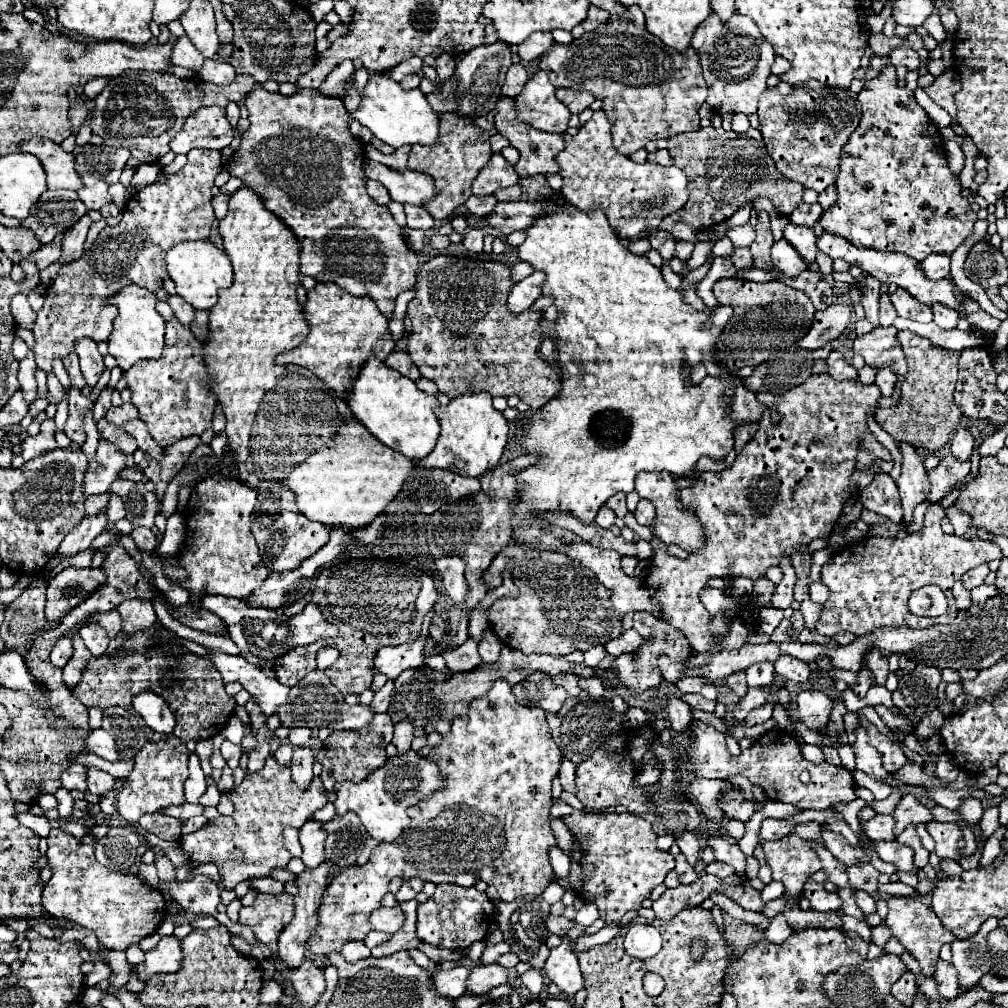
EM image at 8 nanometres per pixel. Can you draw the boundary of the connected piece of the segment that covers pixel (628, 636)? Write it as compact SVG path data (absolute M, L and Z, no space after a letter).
M627 629L627 631L621 633L619 639L609 641L609 643L605 645L605 649L607 649L609 655L619 657L619 655L623 655L623 653L627 653L627 651L635 651L641 643L643 643L643 637L637 635L633 629Z

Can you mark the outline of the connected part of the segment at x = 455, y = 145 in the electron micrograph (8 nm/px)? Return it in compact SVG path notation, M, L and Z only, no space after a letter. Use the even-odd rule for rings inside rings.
M495 111L485 115L485 127L483 119L477 121L465 121L453 115L443 115L439 123L439 141L435 145L413 145L409 153L409 169L421 171L425 175L431 175L435 181L435 197L423 205L437 221L449 219L459 205L463 205L473 193L471 193L471 183L477 177L479 169L491 159L491 143L489 139L497 133L495 129Z

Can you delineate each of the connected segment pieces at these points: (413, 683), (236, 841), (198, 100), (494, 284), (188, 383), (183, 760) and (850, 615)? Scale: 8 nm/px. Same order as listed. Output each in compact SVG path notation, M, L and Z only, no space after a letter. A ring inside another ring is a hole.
M505 647L501 651L501 657L495 665L481 665L471 675L469 673L461 675L461 673L449 671L451 677L445 679L441 671L433 671L429 667L403 671L395 681L395 689L393 689L393 697L391 697L391 709L387 709L387 715L391 717L393 723L407 721L413 727L425 727L427 723L435 723L439 719L451 721L451 717L455 719L457 715L465 713L467 703L471 699L487 693L487 689L491 689L493 681L505 679L505 681L509 681L509 685L517 685L529 673L531 673L531 669L519 669L515 665L515 651L509 649L509 647Z
M269 755L259 773L247 775L239 787L231 789L231 801L235 811L229 817L217 817L203 829L179 839L183 853L191 861L215 863L219 867L223 889L235 889L235 885L241 881L269 877L275 869L285 869L291 853L283 845L283 829L289 825L301 827L327 803L327 795L323 793L323 783L319 777L313 779L307 791L297 789L291 779L291 769L279 765L275 757Z
M127 71L115 79L111 79L105 89L95 97L95 109L91 113L91 131L103 139L103 145L109 147L125 147L131 151L133 157L141 159L143 163L157 163L167 151L171 137L183 127L185 119L199 107L203 105L219 105L225 109L231 101L239 103L251 89L255 87L253 77L247 75L237 75L235 81L227 87L213 85L207 81L201 81L199 77L193 79L179 79L177 75L171 73L155 73L155 71Z
M437 255L429 259L419 271L415 283L415 297L407 305L407 315L413 323L413 335L407 337L407 353L419 367L425 379L431 379L441 393L455 399L463 393L491 393L493 397L511 397L513 393L531 409L543 407L559 389L559 373L539 353L539 319L541 313L527 313L513 317L507 311L507 295L513 287L509 279L511 267L493 261L473 261Z
M171 317L165 333L165 349L157 361L137 361L123 373L127 389L131 391L131 403L139 411L139 419L145 421L147 431L161 447L169 447L179 439L203 435L211 429L211 413L217 405L215 395L207 391L207 367L203 363L203 343L193 337L189 327L181 325L177 317Z
M169 737L159 743L145 743L145 747L135 755L135 769L127 777L127 783L117 793L117 811L129 823L135 823L145 813L157 813L169 805L185 803L183 783L189 777L189 753L185 743L177 737Z
M931 505L925 513L923 529L919 533L909 533L905 539L881 539L867 537L853 547L843 549L833 555L821 569L821 581L829 587L829 598L823 604L821 621L815 623L817 633L835 635L839 631L849 631L853 635L871 633L877 627L931 627L939 623L949 623L955 619L957 609L951 595L953 583L961 579L969 569L989 563L993 559L1001 559L1003 553L997 543L989 541L967 541L965 537L945 535L941 531L941 519L945 517L945 509L941 505ZM937 585L949 601L947 613L943 617L915 617L907 609L909 595L923 587Z

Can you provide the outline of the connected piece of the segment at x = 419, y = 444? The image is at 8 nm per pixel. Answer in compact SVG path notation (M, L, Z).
M379 359L363 365L359 377L353 381L353 391L347 395L353 415L387 447L403 453L411 461L421 461L431 453L439 437L439 421L435 409L439 401L415 387L415 383Z

